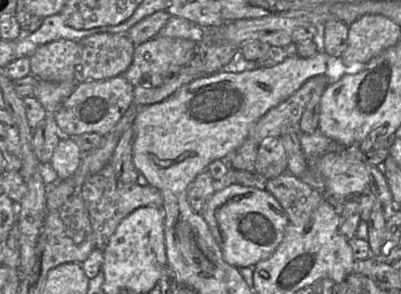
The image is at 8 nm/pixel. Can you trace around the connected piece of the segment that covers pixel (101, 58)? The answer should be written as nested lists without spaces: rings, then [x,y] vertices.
[[[96,33],[77,43],[76,83],[123,75],[133,61],[136,47],[126,33]]]

